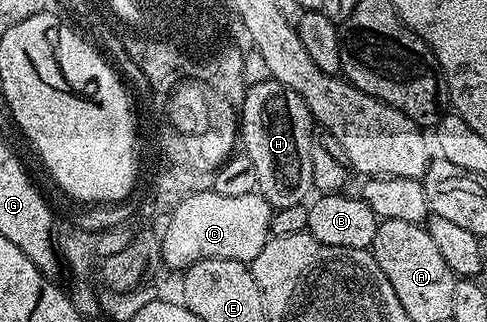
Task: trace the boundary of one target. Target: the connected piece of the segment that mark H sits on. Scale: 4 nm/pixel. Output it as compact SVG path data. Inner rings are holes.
M271 78L247 87L240 111L240 148L252 158L252 166L256 166L256 191L270 203L271 209L296 206L311 195L314 183L310 147L315 131L315 121L300 94L279 80Z

